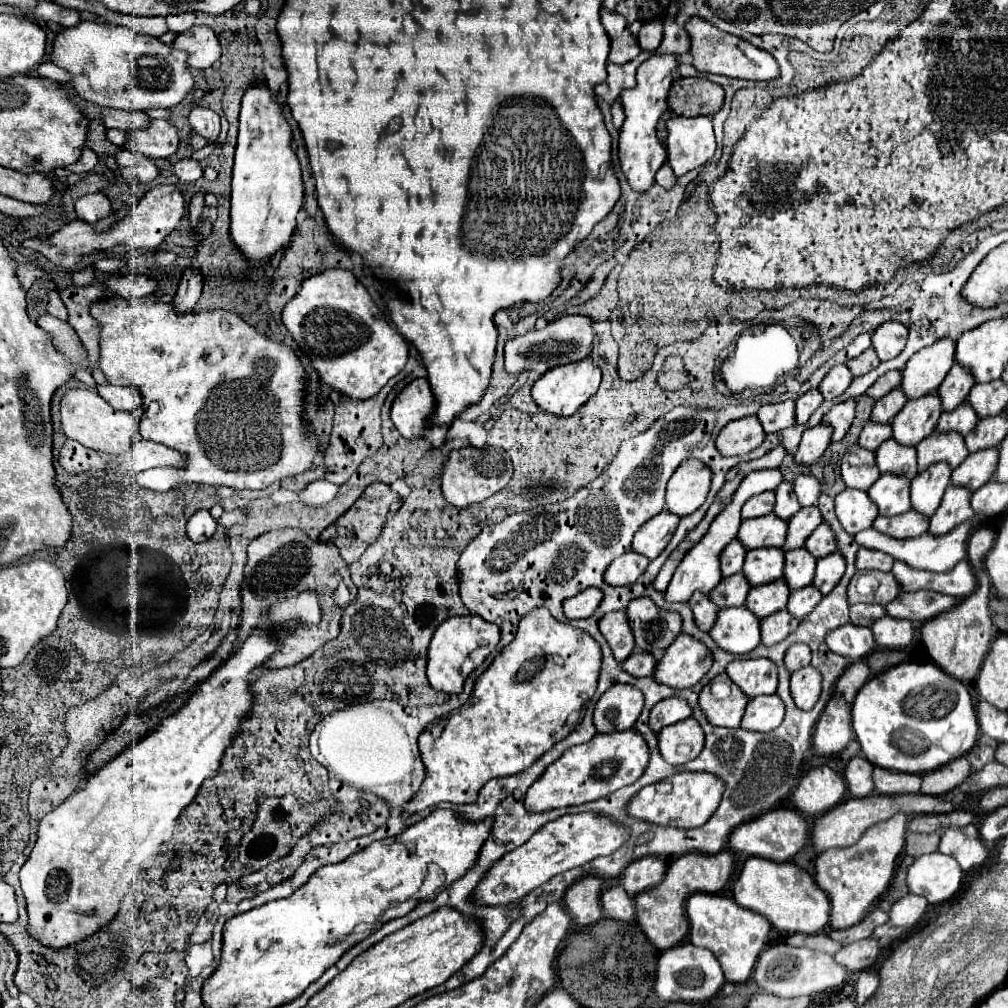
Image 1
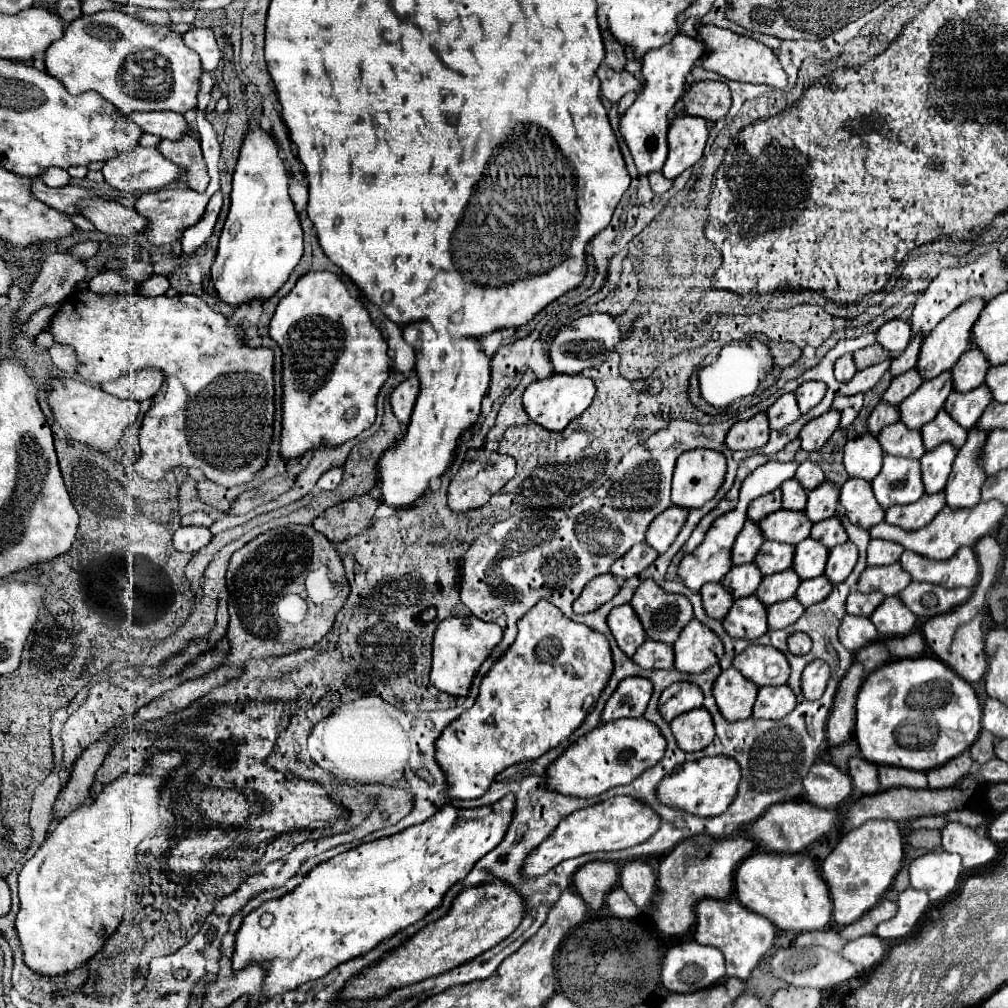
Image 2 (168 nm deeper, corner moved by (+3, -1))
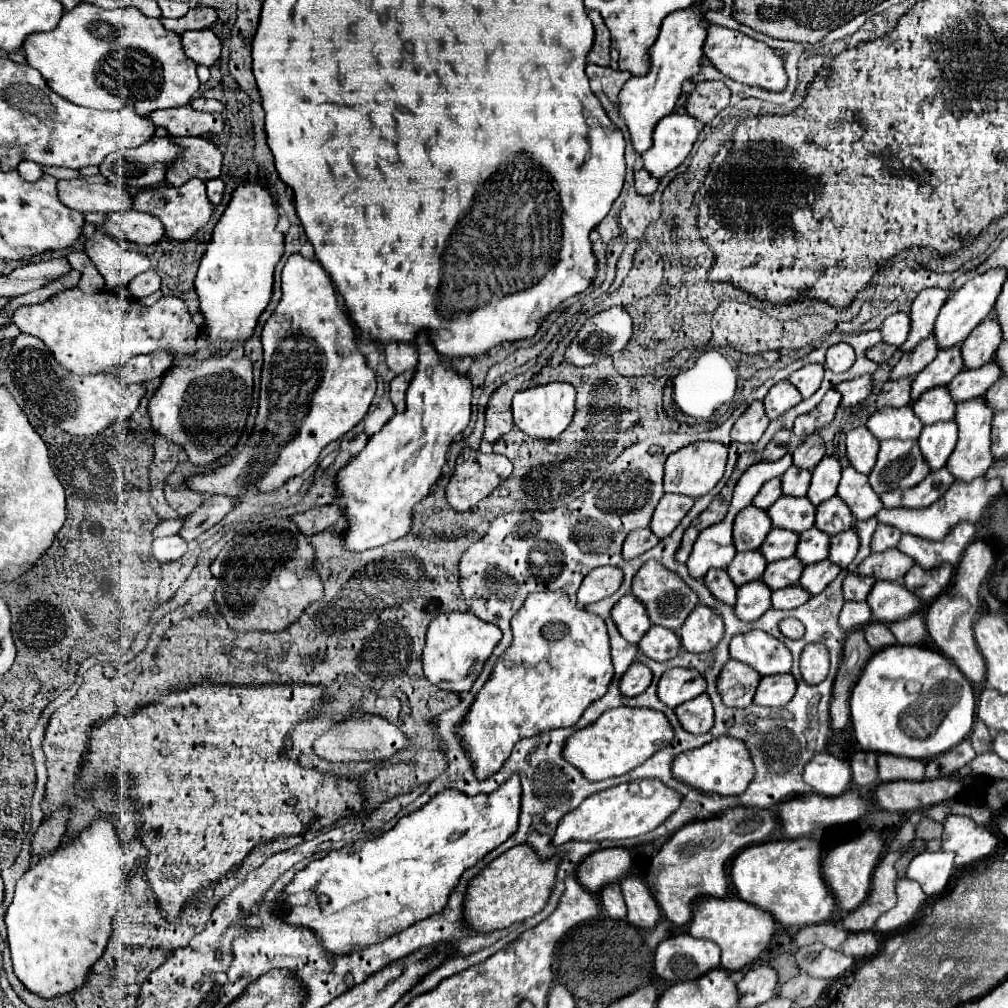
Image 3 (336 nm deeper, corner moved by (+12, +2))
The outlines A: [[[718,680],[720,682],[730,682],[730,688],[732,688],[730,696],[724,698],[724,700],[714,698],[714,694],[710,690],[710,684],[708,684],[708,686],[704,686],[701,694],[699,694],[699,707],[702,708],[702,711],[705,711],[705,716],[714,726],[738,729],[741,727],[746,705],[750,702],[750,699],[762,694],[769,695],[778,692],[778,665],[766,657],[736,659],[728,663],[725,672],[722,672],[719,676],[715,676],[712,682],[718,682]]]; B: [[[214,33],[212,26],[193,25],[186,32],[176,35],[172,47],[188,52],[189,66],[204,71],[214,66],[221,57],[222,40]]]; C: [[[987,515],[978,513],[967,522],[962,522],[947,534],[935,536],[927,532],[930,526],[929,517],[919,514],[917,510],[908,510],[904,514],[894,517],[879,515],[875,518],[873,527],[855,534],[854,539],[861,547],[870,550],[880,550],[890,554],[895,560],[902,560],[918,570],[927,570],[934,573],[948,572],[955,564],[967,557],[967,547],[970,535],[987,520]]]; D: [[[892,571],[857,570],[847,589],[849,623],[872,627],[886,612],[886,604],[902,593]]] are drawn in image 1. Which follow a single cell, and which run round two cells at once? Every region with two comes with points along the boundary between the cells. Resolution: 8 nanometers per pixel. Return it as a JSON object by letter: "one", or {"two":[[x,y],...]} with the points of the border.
{"A":{"two":[[725,670],[728,676],[750,698]]},"B":"one","C":{"two":[[873,527],[899,538],[916,537],[926,532]]},"D":{"two":[[849,605],[865,602],[881,603],[884,606]]}}

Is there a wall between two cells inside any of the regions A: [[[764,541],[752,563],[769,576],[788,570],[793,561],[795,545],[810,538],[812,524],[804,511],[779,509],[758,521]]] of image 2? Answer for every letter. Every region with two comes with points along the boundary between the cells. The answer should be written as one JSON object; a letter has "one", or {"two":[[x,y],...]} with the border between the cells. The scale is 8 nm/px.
{"A":{"two":[[766,540],[776,540],[794,545]]}}

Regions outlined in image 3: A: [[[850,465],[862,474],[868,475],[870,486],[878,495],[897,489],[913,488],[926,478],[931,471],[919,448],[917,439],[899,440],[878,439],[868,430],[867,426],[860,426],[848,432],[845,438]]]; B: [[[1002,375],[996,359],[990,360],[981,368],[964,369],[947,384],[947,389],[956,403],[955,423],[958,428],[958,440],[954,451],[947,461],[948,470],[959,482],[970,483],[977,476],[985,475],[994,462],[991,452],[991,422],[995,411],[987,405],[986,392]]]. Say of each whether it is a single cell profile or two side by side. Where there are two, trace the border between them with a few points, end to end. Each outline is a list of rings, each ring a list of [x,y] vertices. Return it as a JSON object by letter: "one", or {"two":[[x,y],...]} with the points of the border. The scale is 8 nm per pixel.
{"A":{"two":[[879,441],[875,464],[868,475]]},"B":{"two":[[984,396],[978,395],[975,398],[956,403]]}}

